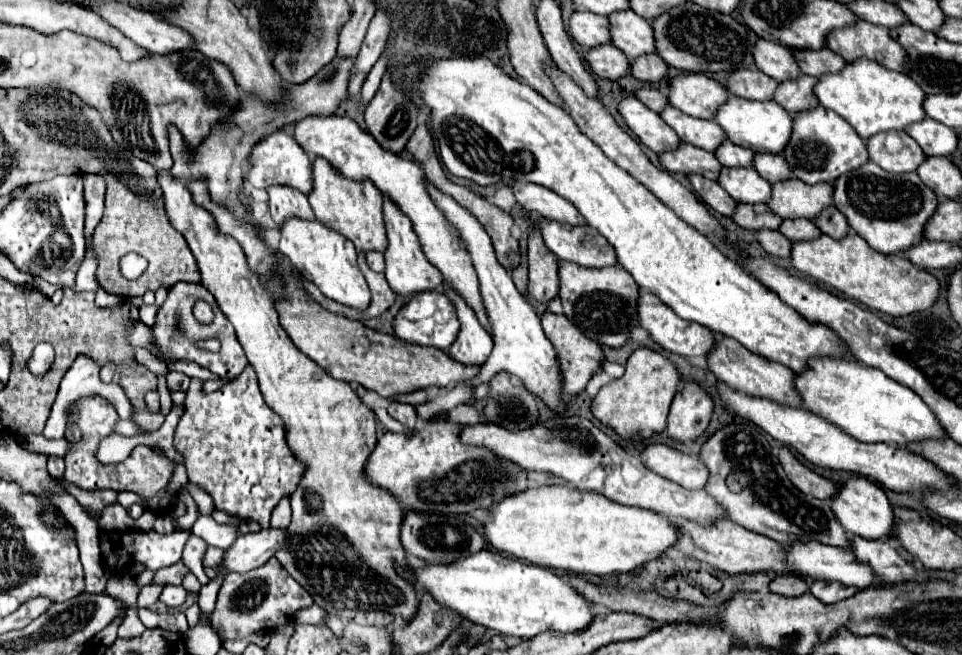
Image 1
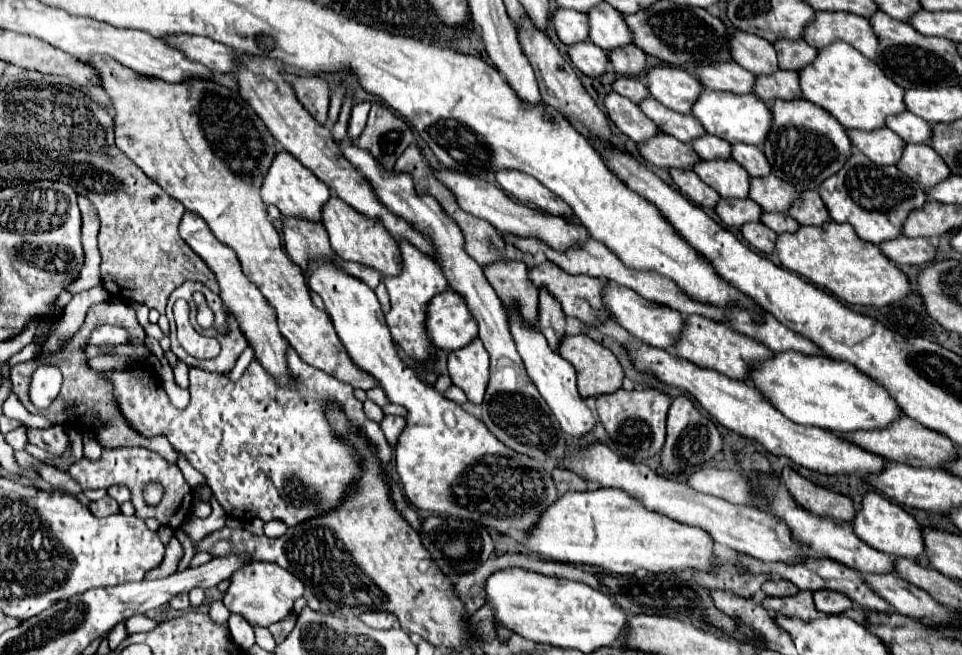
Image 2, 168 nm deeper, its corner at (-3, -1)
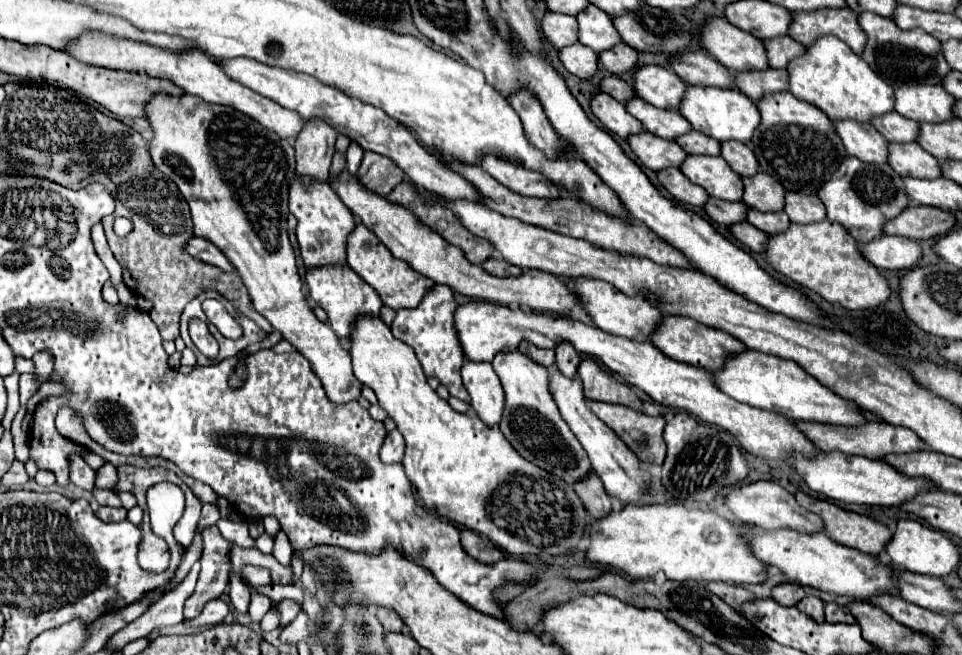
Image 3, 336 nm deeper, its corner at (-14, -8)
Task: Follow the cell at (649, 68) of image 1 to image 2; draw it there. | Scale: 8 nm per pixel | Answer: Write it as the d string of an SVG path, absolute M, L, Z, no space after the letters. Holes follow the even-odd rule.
M625 45L621 49L613 49L607 53L607 57L619 75L639 75L641 71L647 69L647 65L645 65L647 55L635 45Z

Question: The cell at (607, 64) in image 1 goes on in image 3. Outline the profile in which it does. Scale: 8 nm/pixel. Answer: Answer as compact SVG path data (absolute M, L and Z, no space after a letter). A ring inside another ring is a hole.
M580 42L572 44L570 48L562 48L560 60L568 72L584 80L592 78L598 72L598 54Z

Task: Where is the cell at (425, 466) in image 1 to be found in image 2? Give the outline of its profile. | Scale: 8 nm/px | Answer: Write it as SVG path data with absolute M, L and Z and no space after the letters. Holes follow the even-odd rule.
M325 259L309 267L309 287L317 295L321 295L325 303L325 311L331 317L337 337L347 349L349 357L357 361L357 367L361 371L375 377L379 387L385 391L389 403L401 405L407 411L405 415L407 425L395 447L395 467L397 467L407 501L417 509L433 511L433 513L441 513L441 515L449 515L457 519L467 519L483 527L495 529L501 535L509 533L511 529L515 529L517 533L529 533L529 529L533 529L533 525L537 523L537 517L541 517L541 513L559 497L555 483L551 479L553 467L549 463L531 459L527 455L521 455L505 447L501 441L497 441L497 437L493 437L493 433L489 433L489 429L485 427L481 419L463 411L461 405L445 399L431 385L421 381L419 375L399 357L385 323L385 315L379 307L379 301L365 283L361 283L355 277L349 277L333 261Z

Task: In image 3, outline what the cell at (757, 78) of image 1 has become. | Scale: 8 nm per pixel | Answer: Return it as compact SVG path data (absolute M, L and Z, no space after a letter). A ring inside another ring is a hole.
M684 52L670 62L672 70L686 82L696 86L716 86L734 88L734 74L722 66L718 60L706 56L704 52Z

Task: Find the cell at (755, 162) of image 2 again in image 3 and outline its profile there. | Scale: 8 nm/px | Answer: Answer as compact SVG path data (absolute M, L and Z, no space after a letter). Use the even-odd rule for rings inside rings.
M736 140L722 142L722 158L742 176L754 176L758 172L758 160L752 148Z

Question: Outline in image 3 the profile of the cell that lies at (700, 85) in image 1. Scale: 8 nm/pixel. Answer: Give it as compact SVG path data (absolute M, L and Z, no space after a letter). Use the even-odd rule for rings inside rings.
M642 66L634 76L636 94L664 110L678 110L686 92L686 84L676 72L662 66Z

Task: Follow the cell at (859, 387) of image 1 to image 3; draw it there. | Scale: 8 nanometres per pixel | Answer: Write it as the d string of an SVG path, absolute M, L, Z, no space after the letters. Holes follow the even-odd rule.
M746 350L742 354L736 354L734 360L726 360L724 368L720 372L714 372L714 382L720 390L736 398L738 402L782 414L796 422L802 420L850 428L868 422L864 410L856 402L842 398L836 392L832 392L832 388L816 382L816 378L810 376L804 368L800 368L796 362L776 360L776 356L764 356L762 352Z

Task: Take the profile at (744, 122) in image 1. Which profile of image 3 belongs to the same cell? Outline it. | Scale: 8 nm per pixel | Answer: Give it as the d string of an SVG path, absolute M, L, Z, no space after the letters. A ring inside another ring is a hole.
M688 86L682 106L680 106L680 114L684 114L684 118L692 124L694 130L698 130L706 136L712 136L720 142L738 140L738 142L750 144L754 130L760 126L760 110L758 110L756 102L752 102L748 96L744 96L742 92L736 92L736 90Z

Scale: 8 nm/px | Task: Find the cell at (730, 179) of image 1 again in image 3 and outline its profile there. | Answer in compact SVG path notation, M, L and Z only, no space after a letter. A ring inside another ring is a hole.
M688 156L680 170L712 198L740 202L744 196L742 176L730 168L730 164L720 156Z

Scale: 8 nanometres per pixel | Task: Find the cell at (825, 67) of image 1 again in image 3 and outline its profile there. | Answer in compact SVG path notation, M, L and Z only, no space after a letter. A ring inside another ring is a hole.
M778 36L776 40L766 40L764 46L768 48L768 62L772 68L788 68L788 64L798 58L798 56L804 56L806 48L792 40L790 36Z

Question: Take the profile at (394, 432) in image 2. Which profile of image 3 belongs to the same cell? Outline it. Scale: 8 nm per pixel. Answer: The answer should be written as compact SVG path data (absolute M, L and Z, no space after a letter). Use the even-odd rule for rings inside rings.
M392 430L388 432L384 444L382 444L382 450L380 450L380 458L386 462L386 464L394 464L394 462L402 462L404 460L404 436L400 434L400 430Z

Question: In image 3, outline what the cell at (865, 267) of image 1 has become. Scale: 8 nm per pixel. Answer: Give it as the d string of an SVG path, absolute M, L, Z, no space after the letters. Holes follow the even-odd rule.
M822 220L816 224L792 224L788 232L770 236L766 248L768 262L796 284L814 290L828 302L838 302L846 310L866 310L888 302L892 288L874 264L870 264L858 250L856 240L840 224Z

